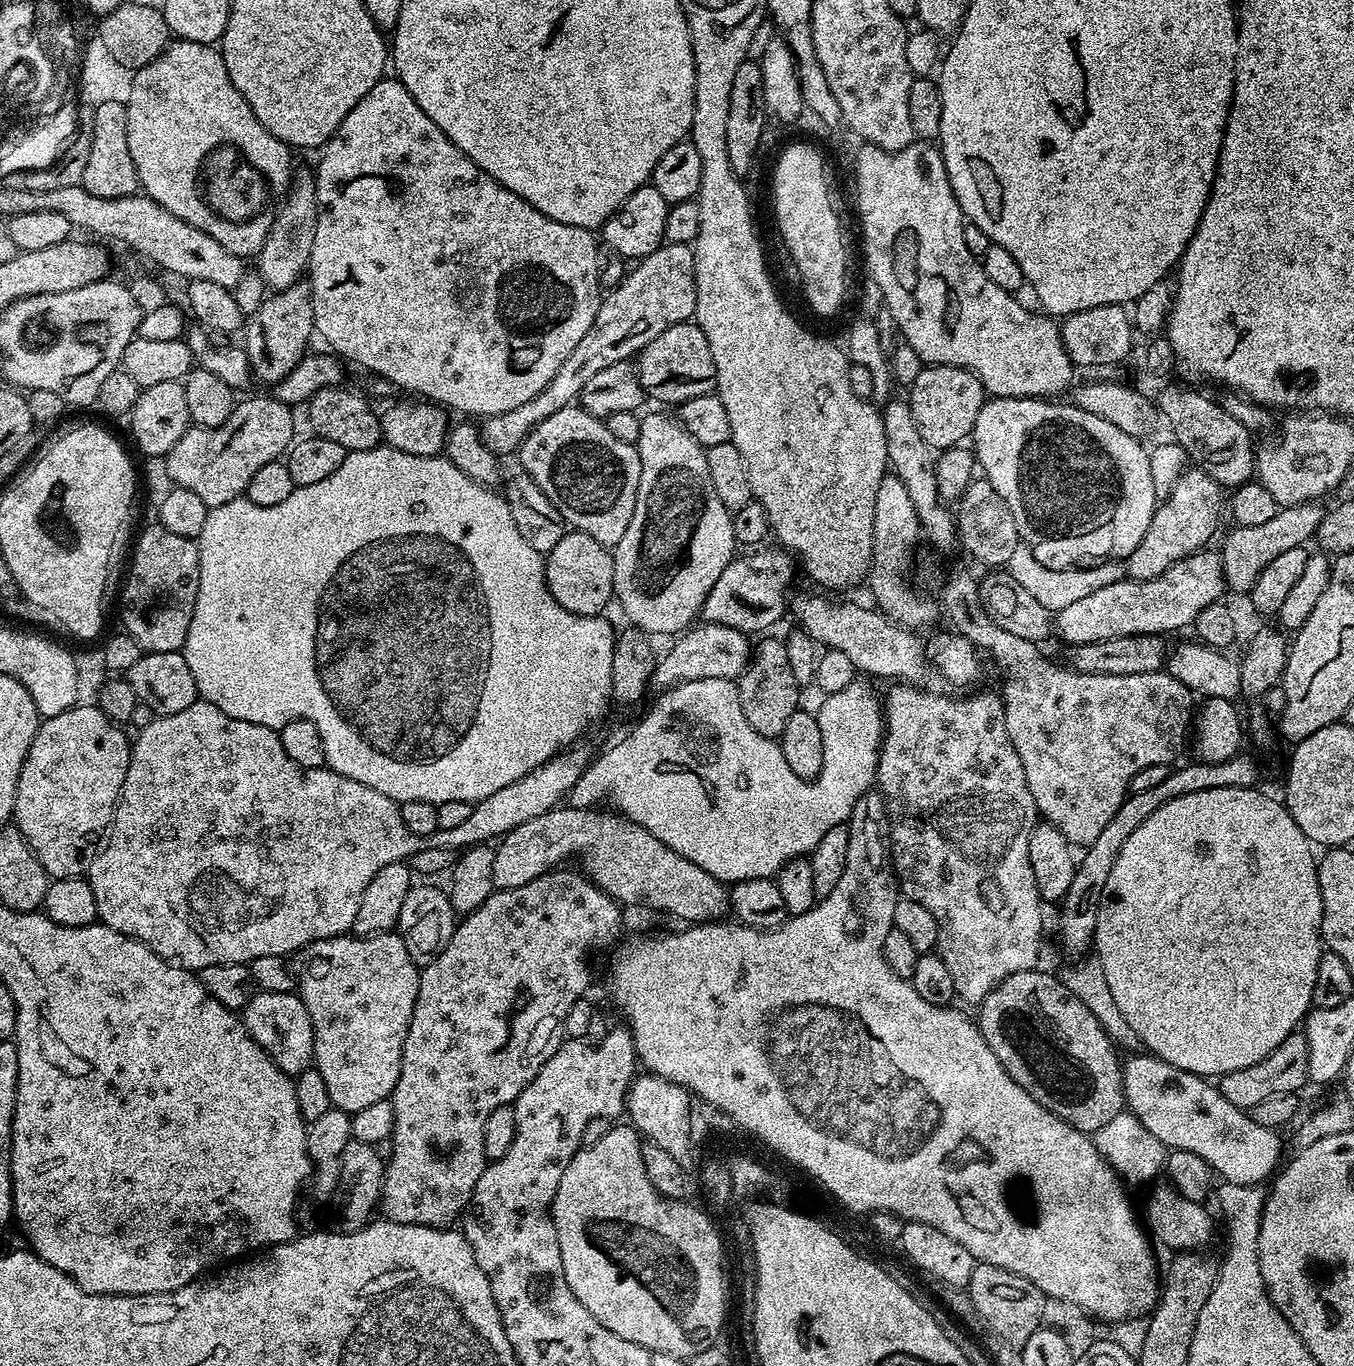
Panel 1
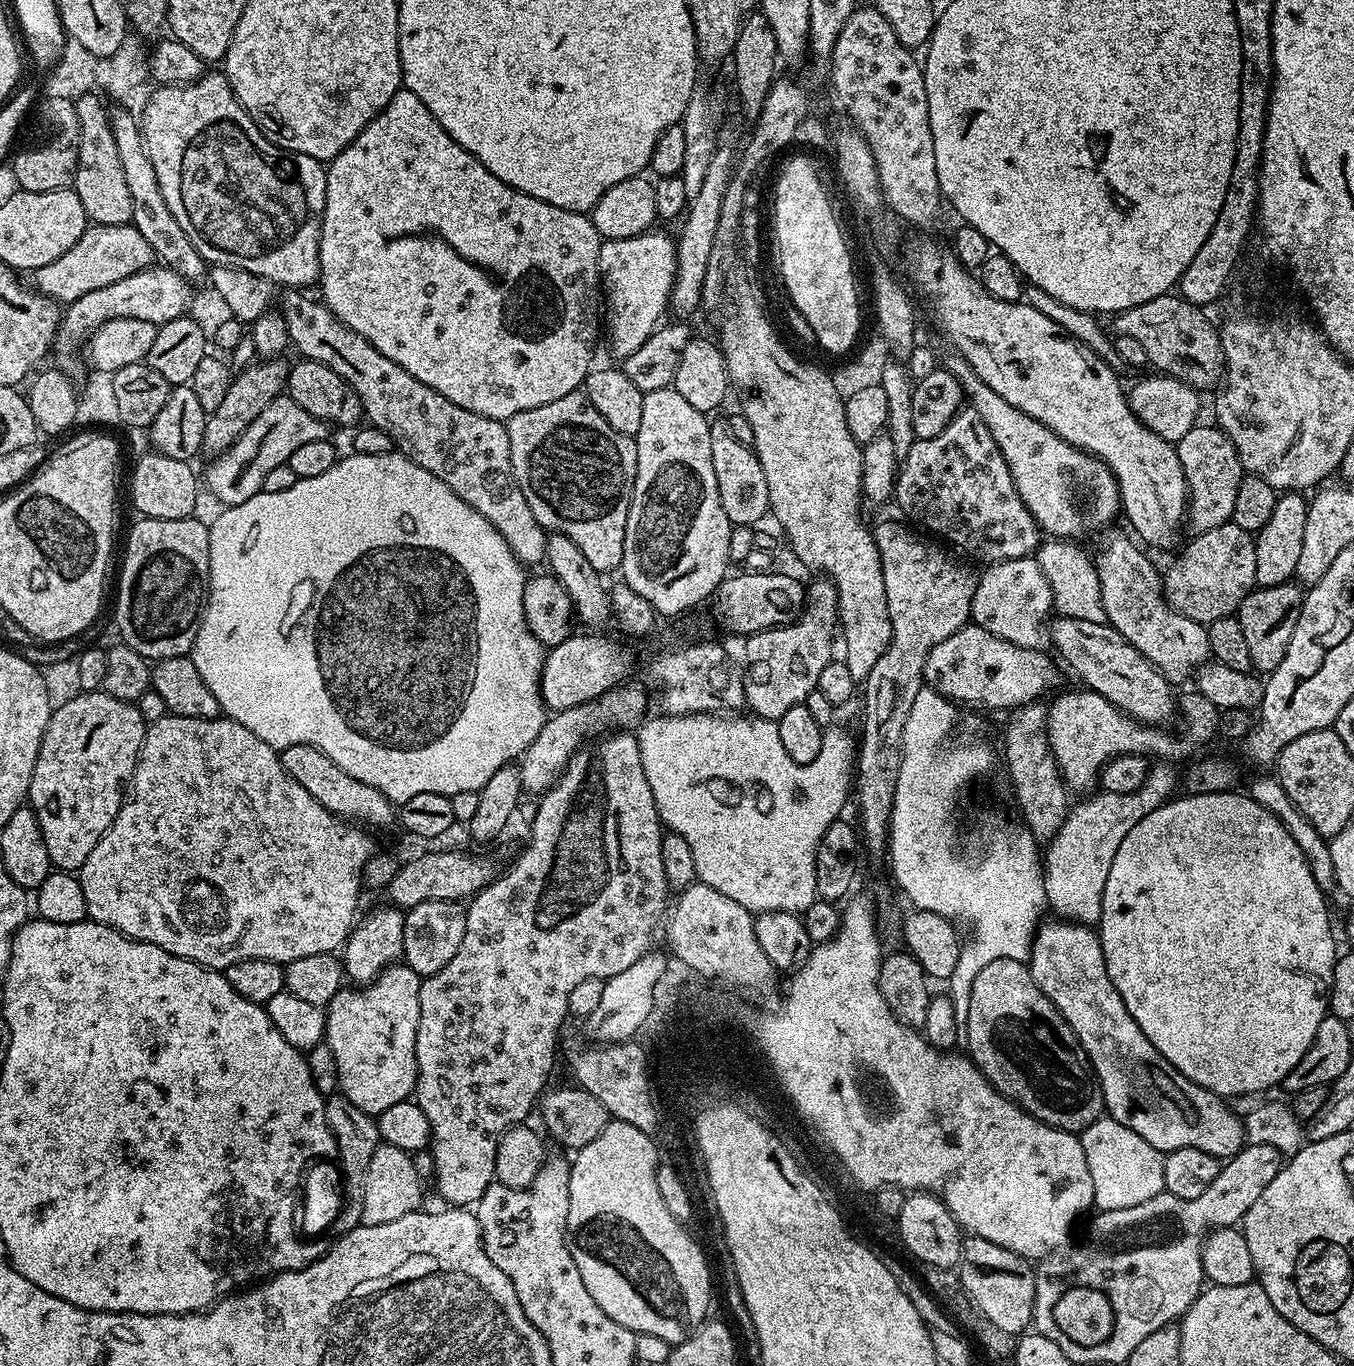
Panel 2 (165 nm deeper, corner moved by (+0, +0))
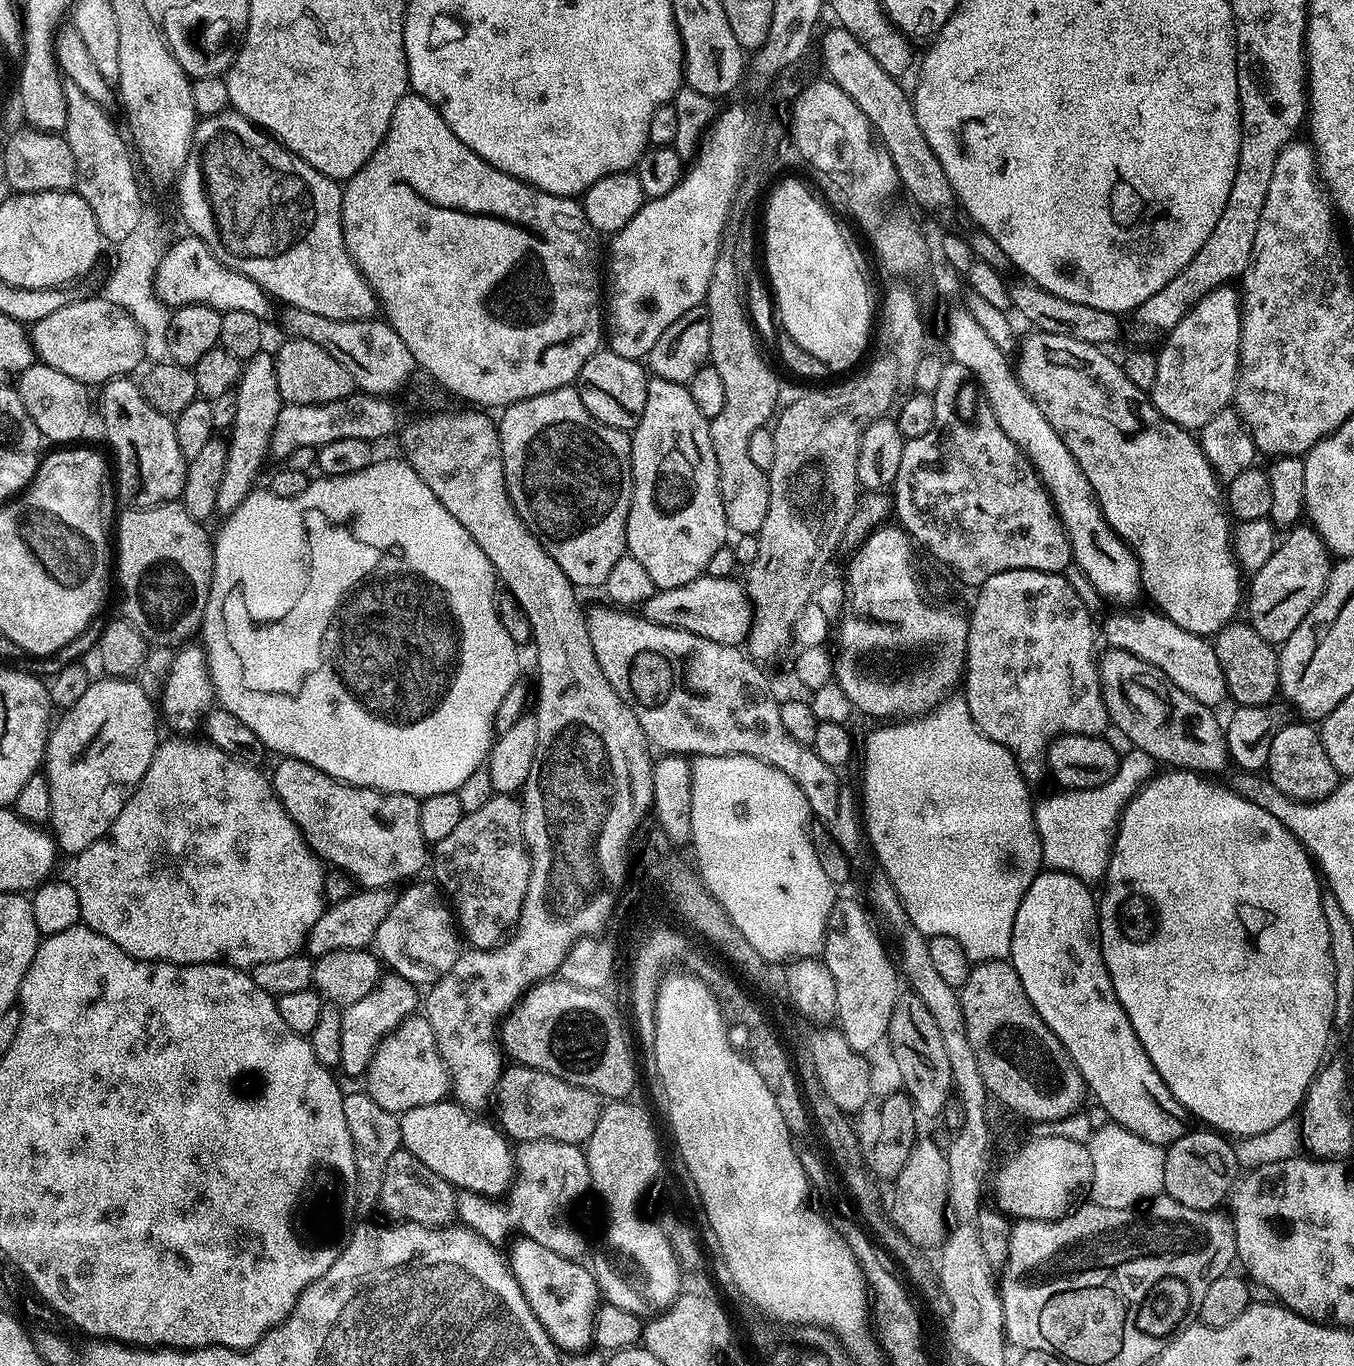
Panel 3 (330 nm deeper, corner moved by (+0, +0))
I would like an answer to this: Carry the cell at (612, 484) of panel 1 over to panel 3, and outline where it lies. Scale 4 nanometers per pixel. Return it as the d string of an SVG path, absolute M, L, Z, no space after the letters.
M575 386L550 390L546 394L538 394L534 398L519 400L507 405L499 413L498 427L500 429L500 445L502 446L502 462L504 463L504 477L508 487L508 496L516 507L517 514L526 522L526 526L542 542L542 546L562 566L562 574L570 578L570 582L577 589L596 588L599 589L610 578L610 570L618 558L626 555L628 539L626 538L626 526L628 525L628 511L632 505L632 437L627 431L615 429L614 426L604 425L594 418L586 406L582 406L580 390Z

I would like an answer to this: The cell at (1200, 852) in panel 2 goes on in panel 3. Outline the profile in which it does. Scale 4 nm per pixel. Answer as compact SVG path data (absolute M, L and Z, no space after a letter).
M1164 770L1164 773L1162 772L1153 775L1152 779L1132 797L1120 815L1120 829L1116 831L1116 841L1112 843L1112 857L1108 863L1108 873L1105 874L1102 881L1104 897L1101 895L1098 900L1102 958L1106 962L1110 982L1114 982L1114 994L1118 994L1118 1002L1122 1002L1122 1010L1126 1010L1126 1018L1130 1018L1130 1026L1134 1026L1134 1034L1138 1034L1138 1042L1142 1042L1154 1070L1158 1070L1162 1082L1166 1082L1170 1094L1174 1094L1174 1098L1178 1098L1178 1102L1182 1102L1185 1113L1192 1115L1193 1112L1204 1123L1201 1125L1222 1134L1230 1132L1234 1138L1260 1134L1289 1117L1294 1112L1294 1108L1299 1109L1303 1105L1304 1095L1308 1092L1308 1087L1312 1085L1312 1079L1316 1077L1317 1072L1325 1063L1324 1051L1328 1048L1328 1039L1332 1036L1332 1028L1334 1029L1336 1019L1334 958L1330 958L1330 930L1326 926L1326 918L1322 914L1322 902L1320 901L1322 880L1310 853L1302 847L1298 838L1294 838L1294 834L1290 834L1290 830L1286 830L1286 826L1282 826L1282 822L1278 822L1278 818L1274 818L1274 814L1266 814L1266 810L1262 810L1262 806L1254 806L1254 802L1246 802L1246 798L1238 798L1238 794L1234 794L1224 787L1223 783L1216 782L1216 785L1212 785L1208 781L1211 779L1205 778L1203 775L1183 770Z

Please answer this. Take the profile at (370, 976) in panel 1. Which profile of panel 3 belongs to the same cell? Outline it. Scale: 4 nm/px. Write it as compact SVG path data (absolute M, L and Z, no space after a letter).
M423 1014L406 1017L377 1045L376 1052L368 1063L367 1080L368 1096L374 1098L374 1102L378 1102L382 1110L390 1110L397 1114L414 1110L414 1106L436 1104L449 1095L448 1067L438 1054L434 1030L430 1030L430 1022Z

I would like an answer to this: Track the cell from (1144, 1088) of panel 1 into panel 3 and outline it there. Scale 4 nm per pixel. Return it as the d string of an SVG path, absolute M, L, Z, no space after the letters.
M1044 870L1037 874L1018 906L1018 914L1014 914L1010 963L1022 978L1026 998L1074 1058L1091 1099L1093 1096L1104 1107L1107 1119L1146 1142L1167 1146L1184 1136L1186 1113L1182 1102L1170 1094L1166 1082L1154 1070L1134 1026L1130 1026L1130 1018L1126 1018L1126 1010L1122 1010L1122 1002L1118 1002L1118 994L1114 994L1114 982L1110 982L1100 949L1100 914L1092 891L1084 881L1065 872Z

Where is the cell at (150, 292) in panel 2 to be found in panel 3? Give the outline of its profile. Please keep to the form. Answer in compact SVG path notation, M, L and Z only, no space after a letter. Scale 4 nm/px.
M187 235L169 246L155 273L155 297L175 310L188 304L209 304L221 314L230 310L246 310L246 314L267 317L270 297L250 278L230 270L214 258L214 254L196 236Z

